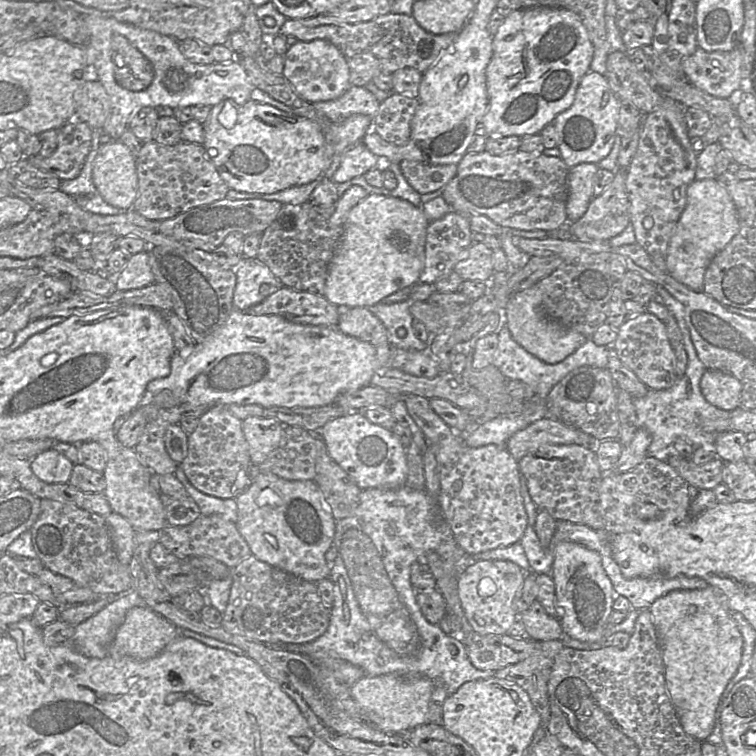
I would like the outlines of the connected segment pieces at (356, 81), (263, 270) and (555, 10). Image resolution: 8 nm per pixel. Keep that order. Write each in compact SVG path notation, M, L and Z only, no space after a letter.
M388 13L378 16L367 22L347 23L326 14L311 18L287 19L282 25L280 33L284 36L294 36L299 41L312 41L324 39L335 45L345 57L350 70L351 86L366 86L374 77L380 74L393 74L393 72L410 67L424 73L431 67L441 54L446 51L457 37L457 32L433 34L419 25L412 15Z
M246 258L235 266L236 284L233 291L233 308L245 312L260 303L265 297L260 294L261 284L267 283L276 289L283 284L274 276L266 264L257 258Z
M535 6L521 8L510 12L502 25L498 27L492 39L493 54L486 68L486 88L488 94L488 108L481 120L481 128L476 128L475 134L484 133L487 137L503 136L526 136L540 133L545 125L551 123L561 112L568 109L574 102L575 94L581 78L590 71L590 64L593 59L594 46L588 36L588 32L579 16L573 11L562 7Z

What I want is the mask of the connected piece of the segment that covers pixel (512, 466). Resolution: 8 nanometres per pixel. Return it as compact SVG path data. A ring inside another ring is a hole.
M404 394L403 400L410 416L421 429L427 446L435 454L440 479L438 512L452 530L457 544L468 556L507 547L520 542L527 526L528 516L521 494L521 473L518 461L503 446L489 444L477 448L469 447L459 433L450 428L431 408L429 399Z

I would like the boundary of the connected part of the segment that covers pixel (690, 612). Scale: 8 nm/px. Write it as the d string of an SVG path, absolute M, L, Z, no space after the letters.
M708 586L699 590L674 590L655 600L650 608L665 668L666 689L684 731L705 741L715 726L719 700L742 659L743 637L727 609L727 598Z

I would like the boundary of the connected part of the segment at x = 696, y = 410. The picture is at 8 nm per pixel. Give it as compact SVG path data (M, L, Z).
M657 285L656 292L663 298L664 305L677 321L683 336L683 345L687 353L688 363L684 375L678 377L672 387L665 390L649 390L645 396L634 398L637 429L645 428L651 434L652 441L648 447L648 455L656 458L665 459L671 452L674 452L672 451L673 443L678 437L685 438L695 447L712 447L714 449L715 439L719 433L705 431L704 422L727 418L730 411L713 406L702 395L700 381L707 368L699 359L691 340L690 332L685 322L684 305L663 286Z

